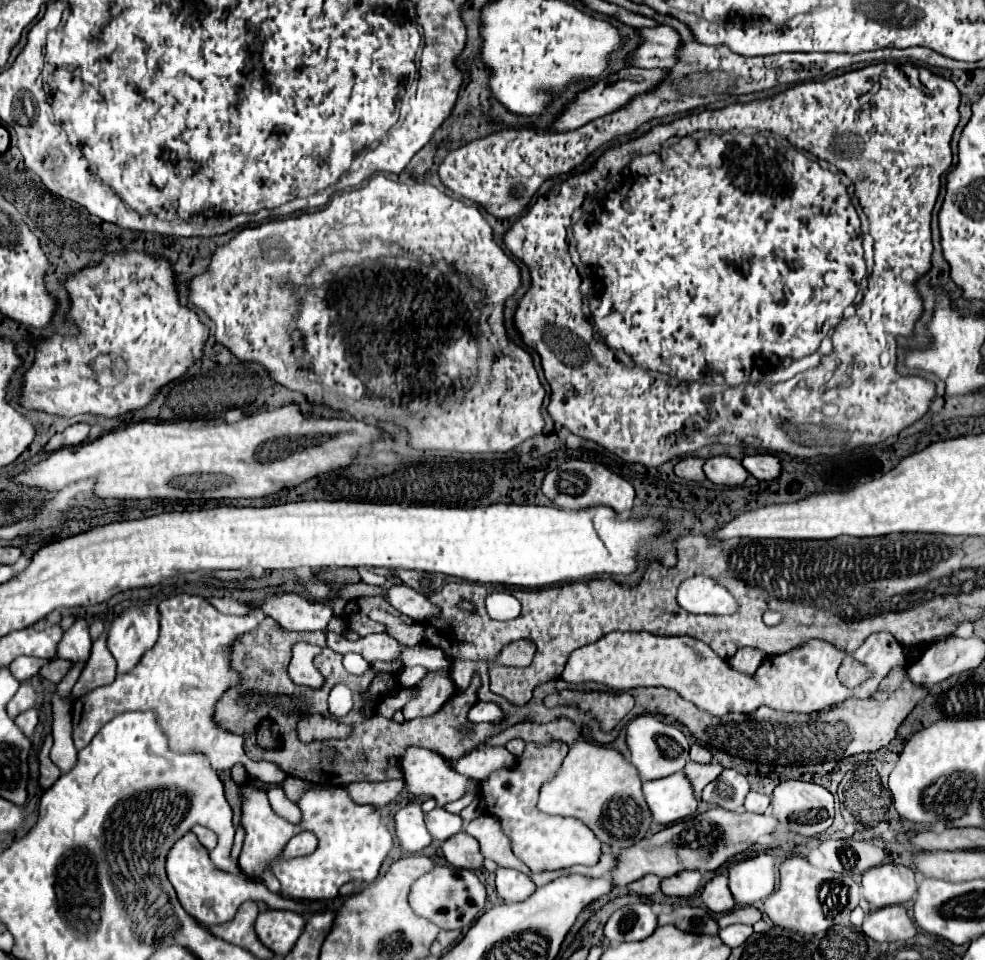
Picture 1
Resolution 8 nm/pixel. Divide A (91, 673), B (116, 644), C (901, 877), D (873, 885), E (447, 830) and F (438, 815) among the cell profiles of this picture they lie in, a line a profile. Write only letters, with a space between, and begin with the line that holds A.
A
B
C D
E F

